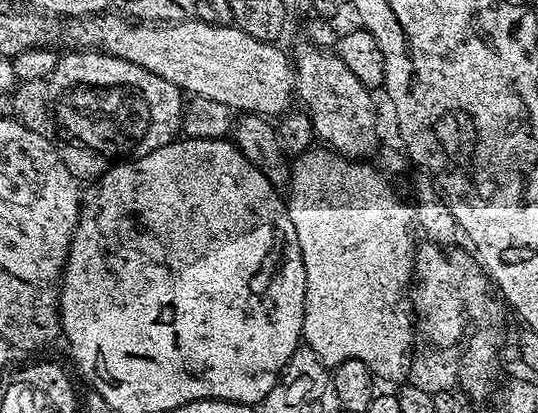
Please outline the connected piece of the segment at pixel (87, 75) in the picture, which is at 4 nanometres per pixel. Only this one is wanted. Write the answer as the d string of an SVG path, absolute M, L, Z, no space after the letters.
M72 49L60 55L54 73L47 79L50 127L56 130L54 144L62 164L79 181L96 181L109 167L137 157L146 157L162 145L173 142L180 131L185 96L179 87L170 85L158 73L142 69L99 49Z

